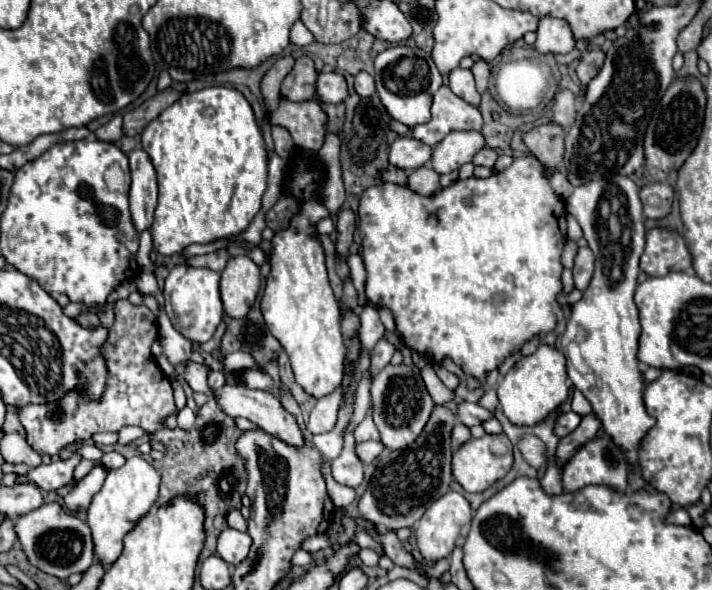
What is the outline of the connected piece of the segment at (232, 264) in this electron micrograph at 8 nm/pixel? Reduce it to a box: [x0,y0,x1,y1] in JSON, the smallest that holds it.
[221,256,261,318]

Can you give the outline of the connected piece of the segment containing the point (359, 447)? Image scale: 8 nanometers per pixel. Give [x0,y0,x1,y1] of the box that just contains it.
[355,440,385,464]

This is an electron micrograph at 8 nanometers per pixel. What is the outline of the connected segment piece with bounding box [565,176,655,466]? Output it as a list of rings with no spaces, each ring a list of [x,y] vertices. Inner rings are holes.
[[[611,176],[605,180],[587,182],[587,184],[577,186],[573,190],[573,194],[565,200],[565,206],[567,206],[567,212],[577,218],[589,248],[597,256],[593,280],[587,286],[587,290],[583,292],[583,298],[571,306],[571,314],[567,320],[567,328],[581,328],[585,332],[585,338],[579,342],[579,352],[585,362],[585,370],[579,370],[567,358],[567,374],[573,382],[573,386],[577,390],[581,390],[583,396],[591,402],[593,414],[599,418],[603,432],[623,450],[627,464],[637,466],[641,442],[647,436],[647,432],[655,426],[655,418],[647,414],[645,404],[643,404],[645,384],[641,378],[641,370],[637,366],[637,342],[639,342],[641,326],[639,326],[639,318],[637,318],[637,308],[633,304],[633,294],[635,294],[637,276],[639,276],[639,256],[643,254],[643,248],[645,248],[645,226],[643,226],[639,190],[637,190],[635,182],[627,176]],[[625,346],[627,346],[627,380],[623,374],[623,360],[619,362],[621,348],[625,350]]]

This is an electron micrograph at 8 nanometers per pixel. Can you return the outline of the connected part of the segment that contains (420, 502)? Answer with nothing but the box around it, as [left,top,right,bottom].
[359,406,453,530]

